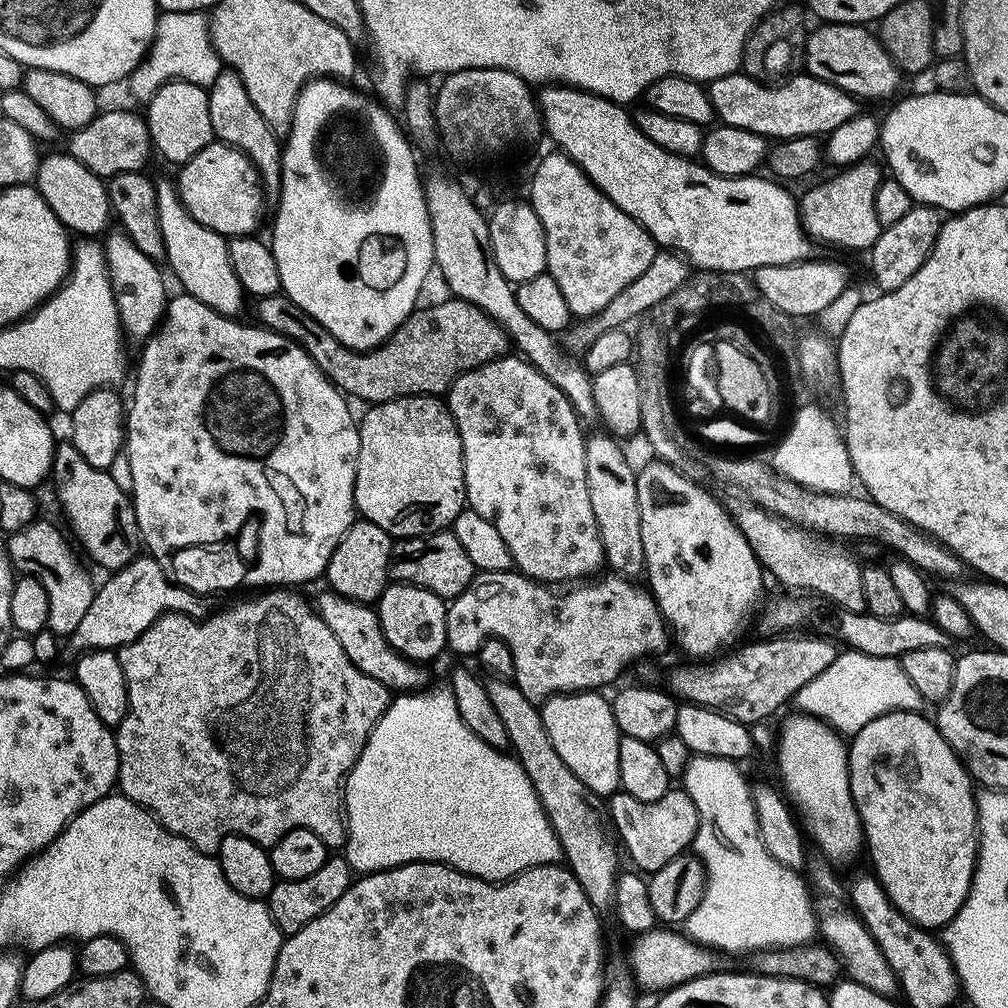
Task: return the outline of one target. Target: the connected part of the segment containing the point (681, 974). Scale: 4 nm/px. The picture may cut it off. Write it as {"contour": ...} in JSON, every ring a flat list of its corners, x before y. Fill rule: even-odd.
{"contour":[[657,926,650,932,639,933,633,940,636,940,632,944,632,968,636,971,635,983,639,987,641,984,642,987,649,988,650,991,656,992,655,994,663,994,670,988,685,984,687,980,697,980,700,976,709,975,717,967,715,966,717,957,713,949,697,944,680,930]]}

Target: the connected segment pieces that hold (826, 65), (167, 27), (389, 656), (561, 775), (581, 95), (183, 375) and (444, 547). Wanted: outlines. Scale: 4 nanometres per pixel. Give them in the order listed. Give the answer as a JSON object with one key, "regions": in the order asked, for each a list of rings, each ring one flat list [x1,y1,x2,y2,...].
{"regions":[[[817,23,817,28,804,40,804,68,809,76,818,78,822,82,828,82,830,86,836,86,846,94,855,96,857,101,864,100,888,100,891,101,900,88,902,73,891,57,888,56,881,41,871,36,869,30,863,24,829,24]],[[164,12,157,17,156,34,149,45,149,53,129,76,128,86,136,99,147,102,161,86,173,79,181,78,209,89,223,68,224,63,212,45,209,19,204,12]],[[331,590,324,591,316,601,317,612,337,638,343,652,364,674,374,678,385,688,410,694,427,684,426,674,419,663,393,649,384,637,377,611,370,606,346,599]],[[492,678,485,683,484,689,490,698,490,706,494,706,498,718,502,718,515,759,524,767,524,773,530,778,536,797,560,839,563,859,568,859,567,867,578,878,593,908,603,910,607,904,609,907,616,895,616,848,600,821,599,810,592,805,594,800,588,787,568,769,562,758,558,758,558,750,554,750,550,742,541,709,522,694,519,686,508,678]],[[544,86,538,92,538,116,542,121,542,128,548,131,548,136,553,140,555,147,564,155,569,156,575,164,577,164,583,172,589,176,598,186,598,190,602,190,602,194,606,194,606,198,610,198,610,202,614,202,614,206,618,206,618,210,622,210,630,218,634,218,644,227,647,232,656,241,661,249,671,250,679,254,693,269,703,270,706,272,742,272,751,273,762,266,782,266,783,264,799,264,801,260,807,260,813,255,813,241,809,240,808,235,804,233,804,227,800,224,800,210,798,200,795,195,791,196,787,192,783,183,777,182,775,179,767,178,763,180,760,174,749,174,746,176,719,176,704,167,703,163,697,162,695,159,687,156,675,156,666,150,662,150,662,146,654,146,654,142,650,142,650,138,646,138,646,134,642,134,642,130,638,130,635,119,628,116,629,109,627,107,615,104,613,100,607,100,601,96,595,96,593,92,584,92,580,88,571,86]],[[187,294,174,295,167,301,164,309,163,317,159,321,159,325,147,339,143,341,144,353,140,356,140,369,136,372,136,389,132,392,132,404,126,408,126,435,124,437,123,451,127,453,130,462,130,473,133,478,133,486,130,491,132,505,136,511,136,525,140,527,141,541,146,545,147,551,152,554,167,554,175,548,193,547,194,542,198,540,211,540,227,535,236,536,239,533,239,528,255,514,260,519,260,533,256,536,256,560,260,563,260,576,265,580,265,585,272,586,300,586,296,584,304,584,307,580,316,580,325,575,328,571,328,563,334,554,334,550,340,545,340,540,346,534,346,530,357,519,358,513,356,510,356,499,354,498,354,482,356,481,356,459,358,458,358,446,360,445,360,429,357,421,352,420,352,412,348,409,349,401,346,399,343,392,327,380,322,374,322,370,318,370,318,366,310,358,310,354,306,354,306,350,302,350,292,340,287,340,282,334,271,332,269,328,263,326,255,326,251,328,248,324,239,324,239,319,231,316,224,316,220,312,215,312,210,306,206,306,202,302,198,302,198,298]],[[455,531,431,532,429,536,410,536,400,538,392,545,392,559,388,561,388,575,393,581,414,584,432,591,445,602,451,602,462,595,478,569,458,542]]]}

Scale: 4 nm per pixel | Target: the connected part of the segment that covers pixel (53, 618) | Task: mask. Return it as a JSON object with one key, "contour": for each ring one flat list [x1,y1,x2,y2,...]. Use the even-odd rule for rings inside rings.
{"contour":[[37,518,22,530,11,533,7,540,8,559,13,569,20,574,35,576,46,590,50,606,47,629,57,638,71,636,78,622,82,622,86,610,90,610,94,583,84,573,83,566,76,562,63,534,50,521]]}

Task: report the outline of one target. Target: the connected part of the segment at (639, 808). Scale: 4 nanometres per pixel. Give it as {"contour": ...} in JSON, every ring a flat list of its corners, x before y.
{"contour":[[618,790,610,797,612,804,612,820,628,847,628,852,636,860,656,860,660,864,670,862,675,856,681,855,684,848,693,843,696,838,698,816,696,803,687,791,669,791,665,799,647,804,630,793]]}

